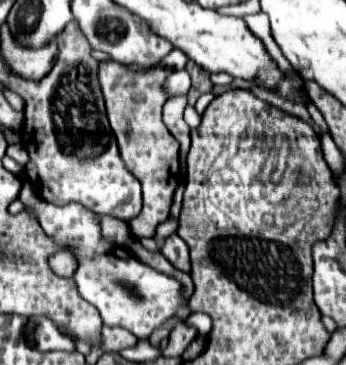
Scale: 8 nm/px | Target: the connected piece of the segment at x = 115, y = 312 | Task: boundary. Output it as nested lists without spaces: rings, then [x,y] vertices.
[[[22,188],[19,199],[33,210],[42,230],[50,234],[56,242],[70,248],[78,258],[78,270],[74,280],[82,298],[94,304],[108,326],[120,326],[130,330],[136,338],[148,338],[154,328],[164,324],[172,316],[180,316],[182,320],[190,316],[188,304],[182,300],[182,286],[178,280],[146,266],[126,248],[114,248],[100,238],[100,224],[94,212],[84,206],[72,202],[68,206],[57,206],[37,199],[34,192],[26,192]]]

